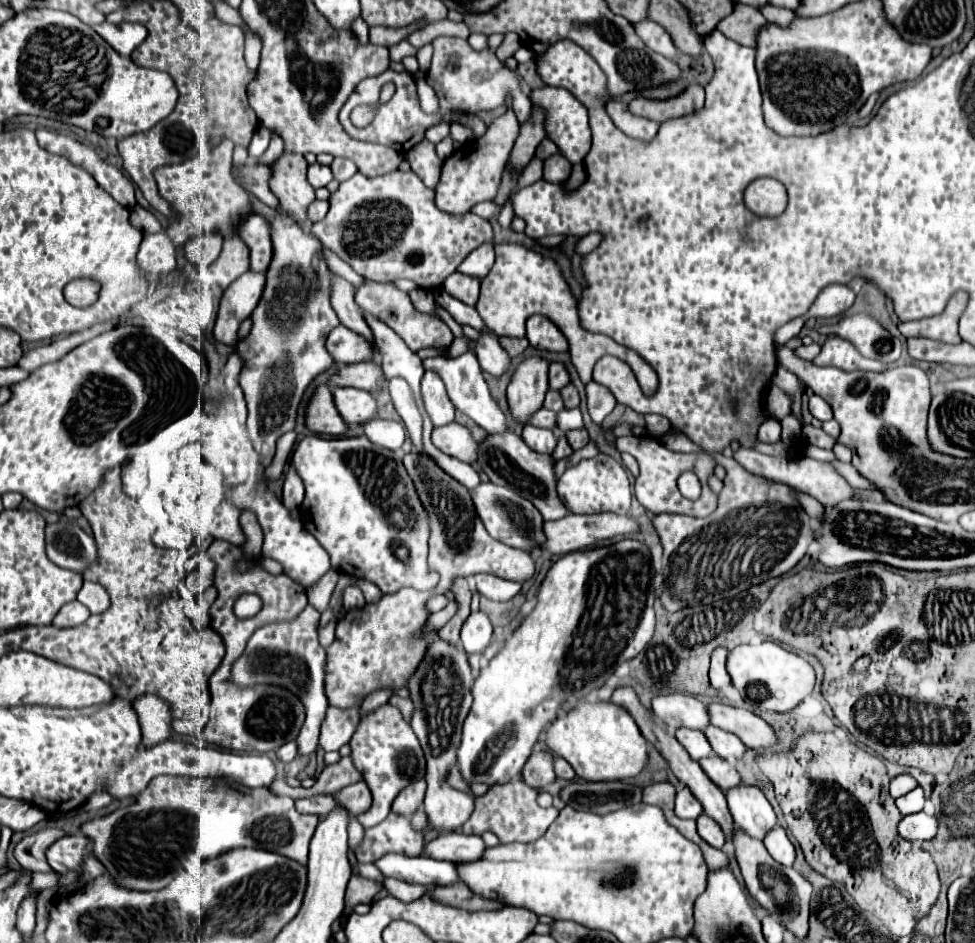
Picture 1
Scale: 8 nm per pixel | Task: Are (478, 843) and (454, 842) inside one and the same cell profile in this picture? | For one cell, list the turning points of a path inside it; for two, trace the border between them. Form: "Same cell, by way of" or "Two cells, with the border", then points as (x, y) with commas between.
Same cell, by way of (466, 843)

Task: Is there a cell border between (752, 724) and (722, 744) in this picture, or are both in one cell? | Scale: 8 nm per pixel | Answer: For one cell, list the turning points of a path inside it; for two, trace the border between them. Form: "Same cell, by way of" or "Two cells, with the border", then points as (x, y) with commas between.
Two cells, with the border (711, 725), (719, 727), (723, 731), (729, 731), (729, 733), (739, 737), (743, 743)

